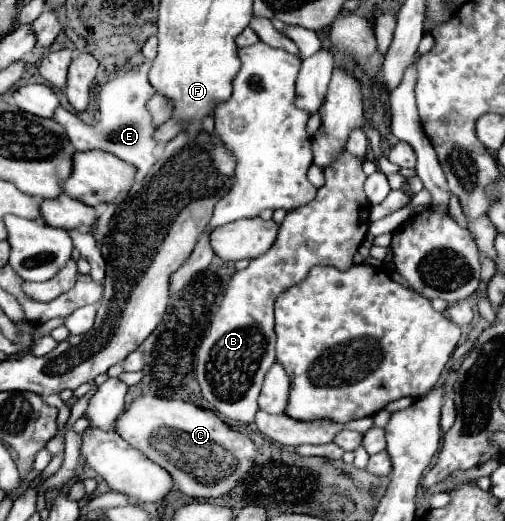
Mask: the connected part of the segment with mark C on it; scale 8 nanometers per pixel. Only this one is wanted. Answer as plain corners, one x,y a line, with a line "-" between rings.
138,397
118,417
114,429
124,441
172,473
178,491
190,497
222,497
244,481
258,457
256,443
228,427
210,409
166,397

